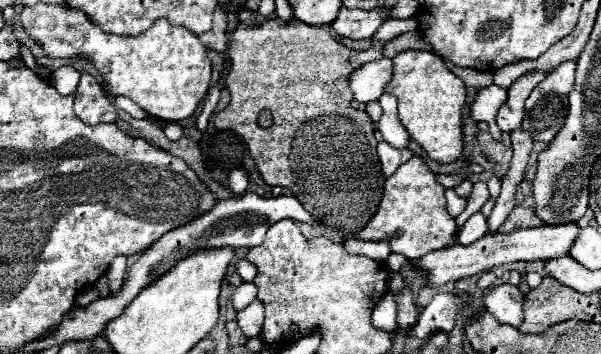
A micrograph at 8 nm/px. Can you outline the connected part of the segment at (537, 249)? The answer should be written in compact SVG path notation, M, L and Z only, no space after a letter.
M562 224L562 226L540 226L540 228L530 228L530 230L516 230L510 234L498 232L496 236L482 236L474 244L462 246L454 244L436 252L428 252L426 256L418 258L412 262L412 268L420 272L426 278L428 286L442 286L446 282L456 282L460 278L470 278L474 274L486 272L492 266L506 264L506 262L516 262L516 260L552 260L558 256L570 254L570 248L574 240L578 238L580 226L576 224Z

